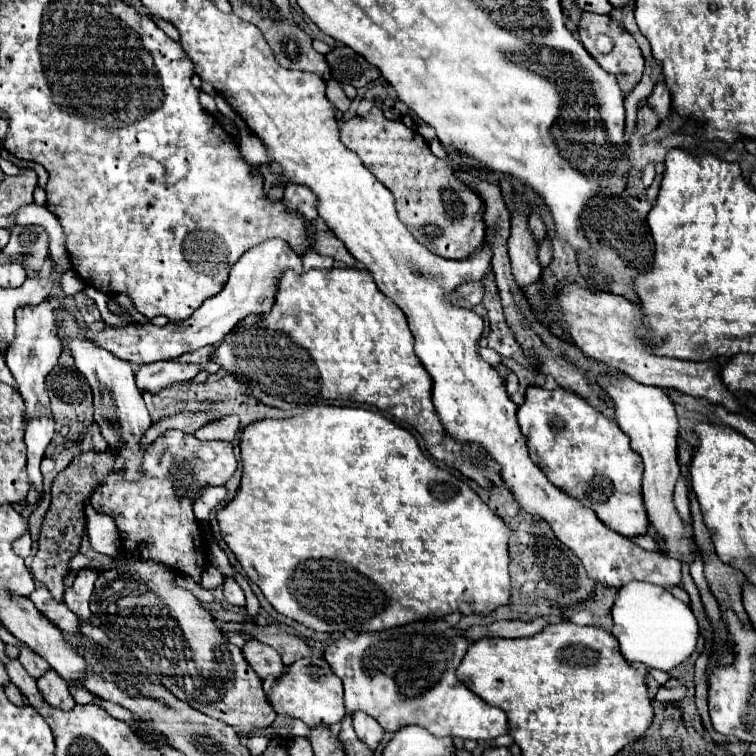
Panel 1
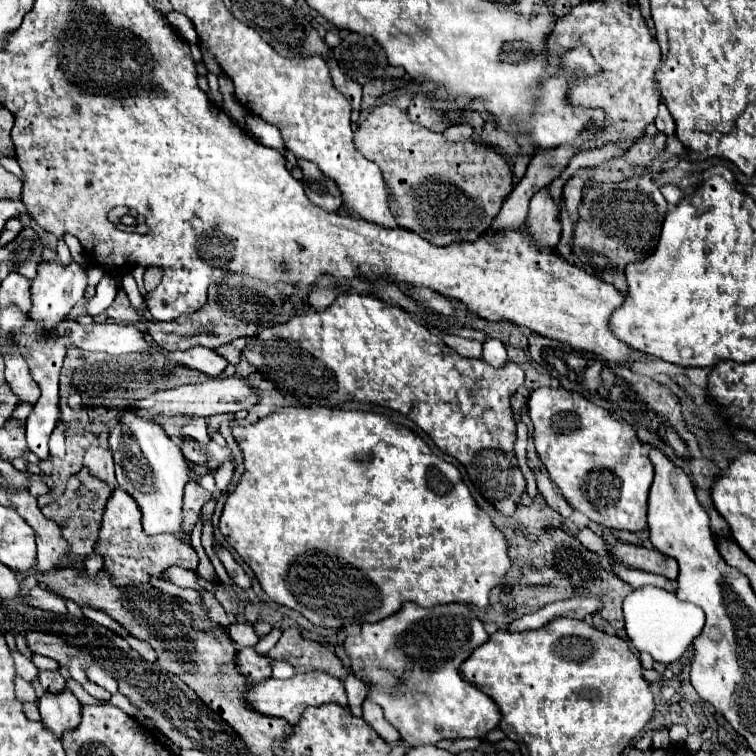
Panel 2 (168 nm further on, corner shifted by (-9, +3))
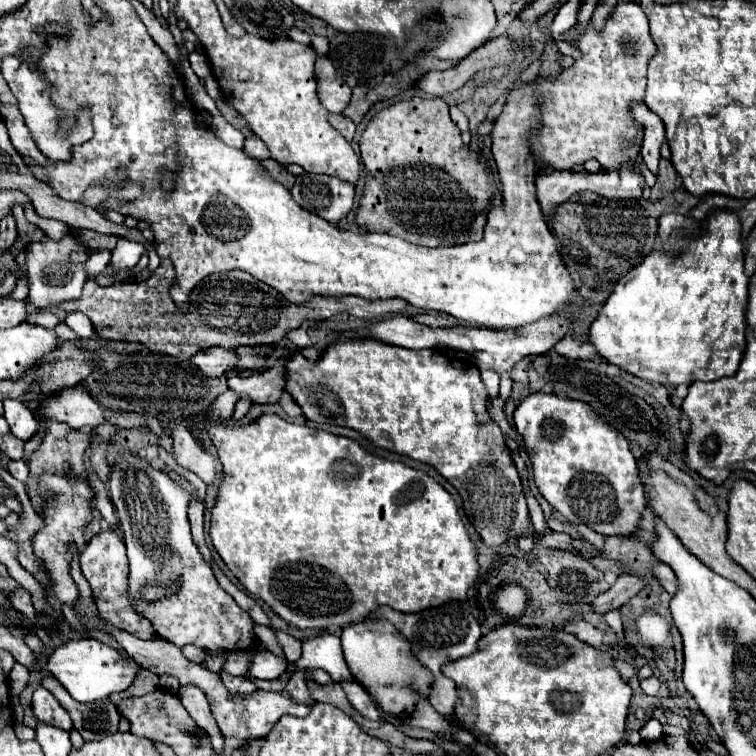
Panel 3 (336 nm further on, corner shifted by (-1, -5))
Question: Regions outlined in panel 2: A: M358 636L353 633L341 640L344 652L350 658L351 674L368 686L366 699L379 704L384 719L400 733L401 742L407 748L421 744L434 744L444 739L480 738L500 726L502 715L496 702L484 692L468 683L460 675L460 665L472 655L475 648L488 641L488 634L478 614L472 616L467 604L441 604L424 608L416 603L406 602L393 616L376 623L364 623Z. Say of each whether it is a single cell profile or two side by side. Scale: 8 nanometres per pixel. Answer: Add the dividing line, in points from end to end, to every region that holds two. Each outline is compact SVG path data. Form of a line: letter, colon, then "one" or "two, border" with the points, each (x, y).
A: one

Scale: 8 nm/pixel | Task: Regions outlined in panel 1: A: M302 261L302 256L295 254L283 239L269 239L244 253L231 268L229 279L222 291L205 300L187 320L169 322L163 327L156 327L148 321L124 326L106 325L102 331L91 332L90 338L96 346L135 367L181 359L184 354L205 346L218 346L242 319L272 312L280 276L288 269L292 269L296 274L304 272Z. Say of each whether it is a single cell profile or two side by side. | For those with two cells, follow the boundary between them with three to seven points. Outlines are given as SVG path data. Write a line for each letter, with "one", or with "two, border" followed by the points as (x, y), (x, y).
A: one

